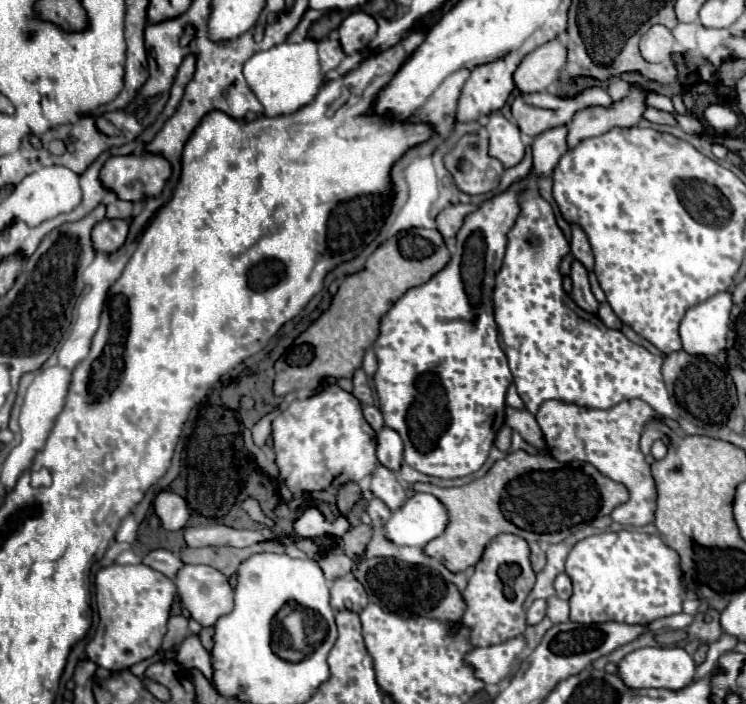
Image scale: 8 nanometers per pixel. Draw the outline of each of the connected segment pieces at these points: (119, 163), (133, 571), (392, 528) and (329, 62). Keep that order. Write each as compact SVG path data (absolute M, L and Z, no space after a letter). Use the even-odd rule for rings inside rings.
M142 153L142 155L110 157L100 171L100 181L108 191L116 193L118 199L134 203L134 201L140 201L140 199L158 197L162 193L166 179L170 177L170 173L172 173L172 169L170 169L170 163L166 159L162 159L160 155Z
M110 565L96 573L96 603L100 625L94 639L86 645L86 655L108 671L128 669L150 659L162 645L170 605L174 601L174 583L146 565Z
M416 493L392 513L384 533L396 545L426 547L428 541L444 533L446 525L448 511L440 499L430 493Z
M326 37L318 43L318 53L320 53L320 65L322 73L328 73L340 65L340 61L346 57L342 51L342 45L336 37Z

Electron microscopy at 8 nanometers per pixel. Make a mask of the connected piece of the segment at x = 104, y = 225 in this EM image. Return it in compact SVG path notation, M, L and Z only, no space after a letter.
M104 219L92 229L92 247L96 253L118 251L128 235L128 223L124 219Z

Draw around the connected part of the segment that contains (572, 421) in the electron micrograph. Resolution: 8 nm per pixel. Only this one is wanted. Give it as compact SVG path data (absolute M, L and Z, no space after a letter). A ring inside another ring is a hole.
M628 399L604 411L566 405L560 401L546 401L536 413L536 421L548 445L548 453L556 461L592 463L612 481L626 485L630 491L630 501L620 505L620 523L632 527L652 523L656 513L656 483L650 473L650 465L644 461L644 455L640 451L640 435L644 431L644 425L656 417L660 415L640 399Z

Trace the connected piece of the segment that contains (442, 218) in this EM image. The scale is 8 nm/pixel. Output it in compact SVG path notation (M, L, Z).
M450 205L446 207L438 217L436 217L436 225L438 225L438 231L444 235L444 237L454 237L456 231L460 229L460 223L464 221L464 217L468 213L474 211L474 205Z

